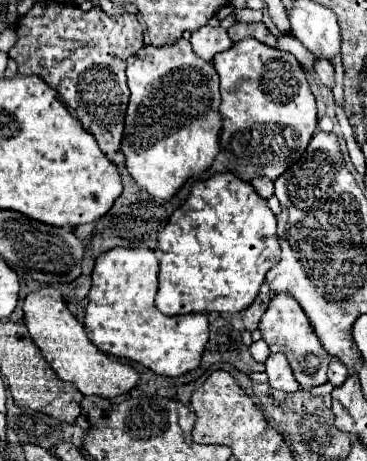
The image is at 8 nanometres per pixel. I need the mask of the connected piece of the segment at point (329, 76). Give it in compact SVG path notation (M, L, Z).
M317 58L315 72L317 72L317 76L321 78L321 82L327 88L333 88L333 84L335 84L335 80L333 80L333 66L331 66L331 62L327 58Z

